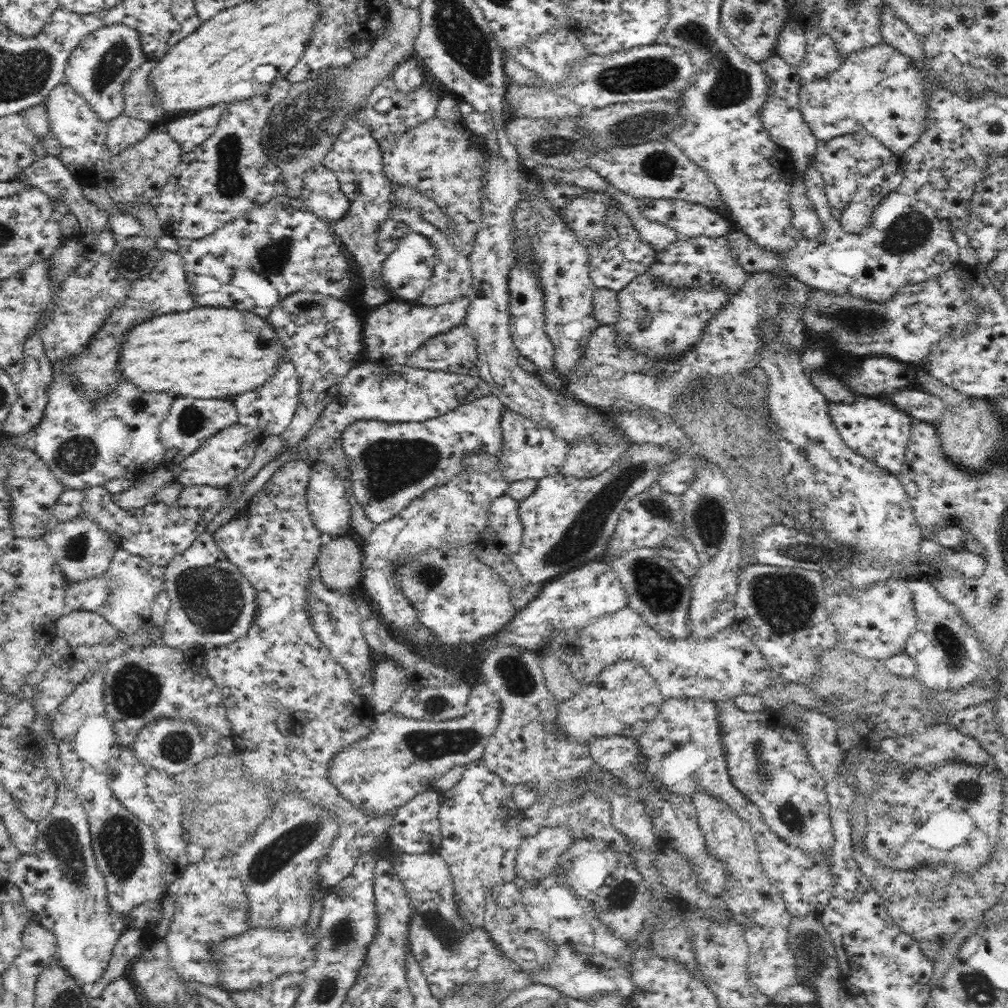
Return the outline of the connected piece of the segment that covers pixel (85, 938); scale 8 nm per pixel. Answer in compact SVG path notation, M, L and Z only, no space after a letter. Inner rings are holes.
M65 785L57 788L57 797L46 821L38 822L36 852L8 861L9 876L6 882L16 884L21 890L24 906L36 912L39 924L50 929L57 940L58 963L70 973L80 985L89 988L106 970L112 958L114 946L126 929L124 918L118 916L107 900L104 875L97 867L95 852L91 845L90 827L86 811L80 799L76 798Z

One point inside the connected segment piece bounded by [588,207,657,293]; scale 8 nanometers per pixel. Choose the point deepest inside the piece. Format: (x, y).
(623, 256)

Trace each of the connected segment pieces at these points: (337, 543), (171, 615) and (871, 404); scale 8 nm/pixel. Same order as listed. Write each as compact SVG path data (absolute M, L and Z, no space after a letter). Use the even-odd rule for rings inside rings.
M344 536L321 545L315 564L328 589L348 594L361 588L363 543L360 538Z
M202 532L194 542L164 567L165 591L171 598L166 624L162 626L160 641L178 650L201 649L209 651L222 645L229 645L243 637L252 626L256 612L256 591L234 563L228 560L224 551L216 545L214 535Z
M866 398L864 402L858 400L852 404L829 403L828 413L846 445L856 454L868 460L874 458L879 467L889 470L895 476L899 474L903 469L904 456L913 427L908 413L896 408L892 402L880 402L874 398Z

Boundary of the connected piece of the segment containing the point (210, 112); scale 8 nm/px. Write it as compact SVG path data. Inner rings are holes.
M223 104L200 109L194 114L180 117L176 120L168 119L164 123L167 133L181 146L183 153L190 152L208 140L223 115Z

